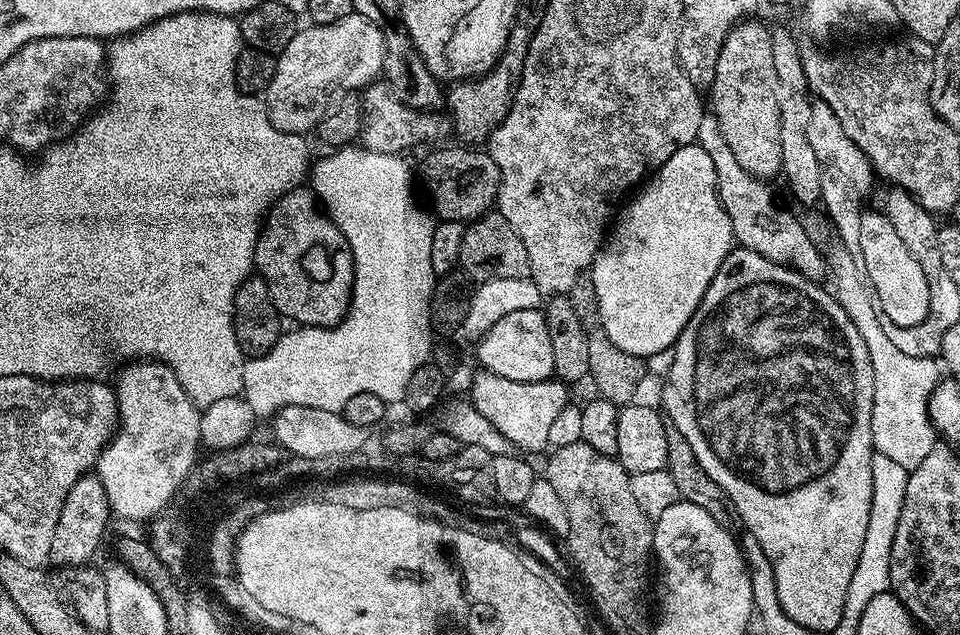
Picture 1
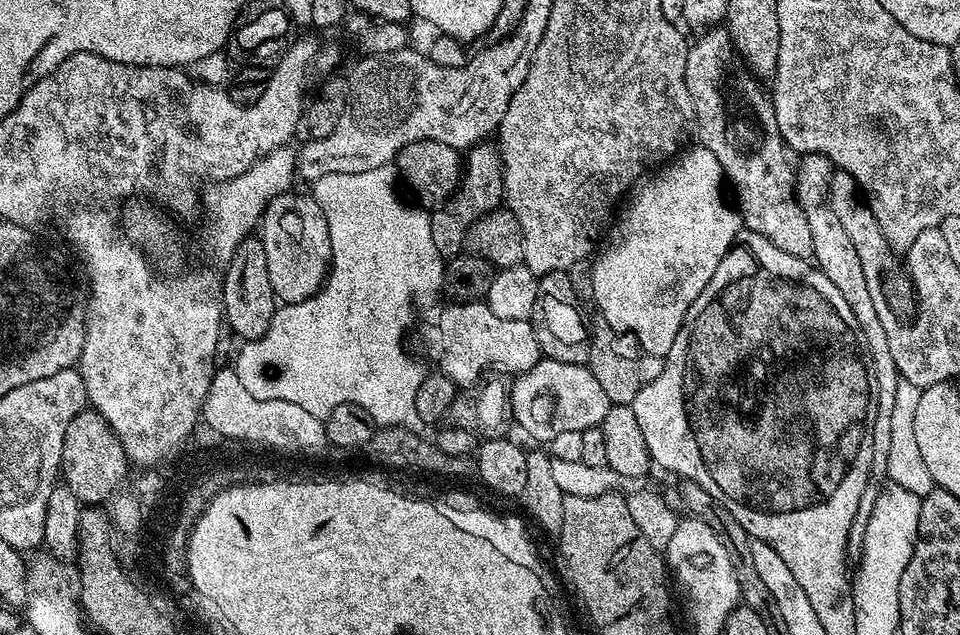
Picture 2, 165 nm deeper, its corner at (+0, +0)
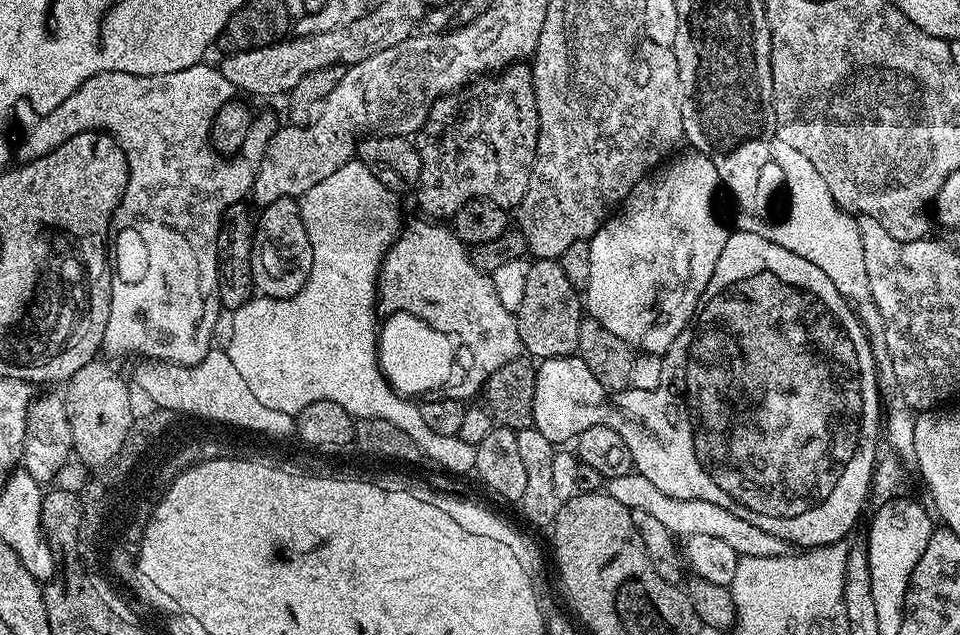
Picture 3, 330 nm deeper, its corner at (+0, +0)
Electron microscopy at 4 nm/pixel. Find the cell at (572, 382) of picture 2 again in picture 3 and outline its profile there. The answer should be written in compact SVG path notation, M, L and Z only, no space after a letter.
M729 231L726 246L722 246L722 254L718 254L714 274L702 294L692 320L684 327L682 334L674 338L668 351L663 353L663 358L662 382L654 390L638 390L629 386L622 392L611 393L604 398L608 400L601 404L602 389L598 378L590 374L586 362L579 355L539 361L534 386L534 427L546 434L546 438L554 446L560 446L563 445L560 444L563 440L571 441L590 430L590 426L610 426L618 430L618 434L622 434L622 442L626 442L626 450L630 450L633 469L654 482L654 486L658 486L662 494L670 494L670 498L702 498L706 502L714 502L730 514L744 518L746 522L766 530L768 534L777 535L797 549L836 544L855 526L864 503L869 503L872 474L878 463L876 443L882 440L882 388L878 383L877 365L868 334L850 303L842 294L838 294L838 286L834 286L834 282L830 282L830 278L826 278L826 274L822 274L822 270L818 270L814 262L806 262L806 258L798 258L798 254L786 250L784 246L778 246L770 238L766 238L763 231Z

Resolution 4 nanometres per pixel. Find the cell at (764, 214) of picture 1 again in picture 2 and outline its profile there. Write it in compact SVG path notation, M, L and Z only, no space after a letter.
M713 26L701 31L700 36L688 45L686 58L686 90L690 90L692 115L694 117L694 136L697 136L699 147L710 150L714 158L718 158L723 179L732 183L736 191L735 207L738 209L743 227L754 234L762 234L762 238L770 238L778 250L786 250L786 254L794 254L794 258L812 260L814 242L810 239L810 226L806 223L806 214L796 201L794 191L794 164L788 161L789 149L778 130L778 122L774 114L771 95L766 91L759 79L748 71L739 56L727 29Z

